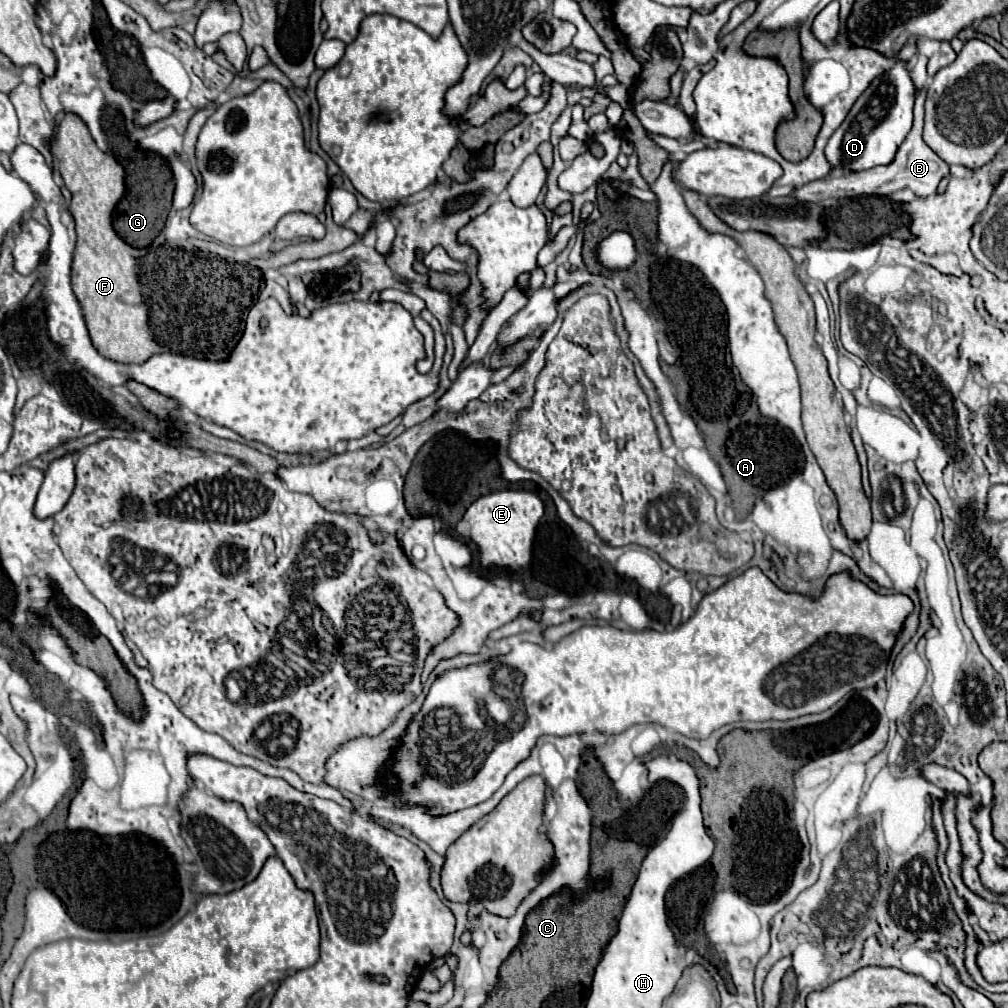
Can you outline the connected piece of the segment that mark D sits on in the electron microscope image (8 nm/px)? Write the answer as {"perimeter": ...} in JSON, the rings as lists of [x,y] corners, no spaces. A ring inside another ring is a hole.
{"perimeter":[[[897,60],[893,68],[877,76],[869,84],[869,88],[857,98],[847,118],[833,132],[825,148],[825,158],[831,168],[843,168],[845,172],[861,172],[875,166],[889,166],[895,160],[899,146],[903,144],[913,126],[915,84],[909,72],[909,62]]]}

